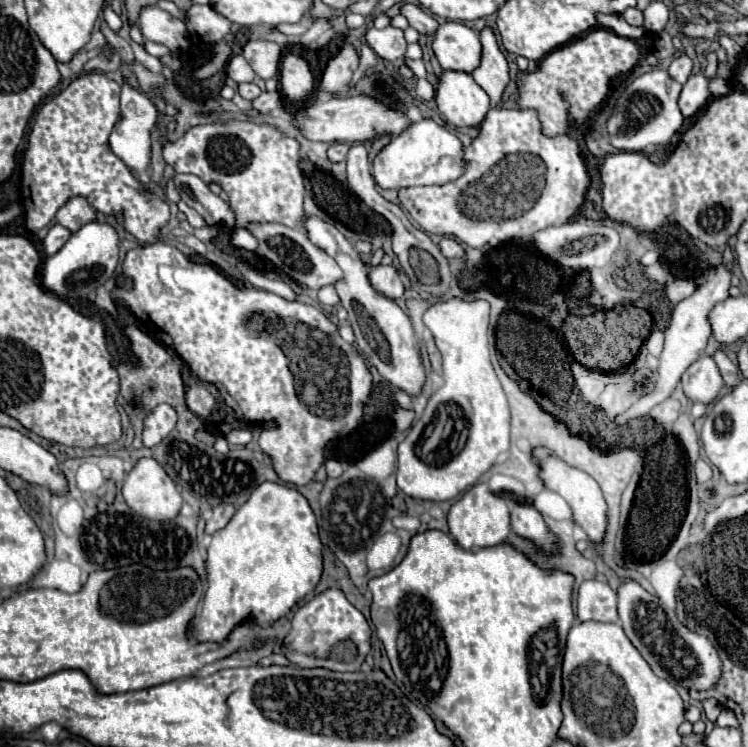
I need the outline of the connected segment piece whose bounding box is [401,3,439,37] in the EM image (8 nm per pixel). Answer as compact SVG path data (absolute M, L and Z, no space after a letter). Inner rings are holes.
M405 3L401 7L401 13L409 19L409 25L413 29L417 29L421 35L431 35L433 37L437 33L437 27L439 27L437 19L433 15L429 15L427 11L423 11L421 7L411 5L411 3Z

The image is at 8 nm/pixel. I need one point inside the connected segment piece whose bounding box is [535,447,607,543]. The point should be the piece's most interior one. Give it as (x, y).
(584, 496)

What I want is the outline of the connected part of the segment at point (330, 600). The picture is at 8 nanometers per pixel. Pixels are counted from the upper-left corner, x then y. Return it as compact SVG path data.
M327 589L323 593L319 593L313 601L309 601L307 605L303 605L291 623L291 631L285 635L283 645L281 645L281 653L297 667L323 667L329 671L338 672L357 672L360 670L361 664L365 660L367 654L371 651L371 629L367 619L363 617L363 613L359 609L355 609L343 595L343 591L339 589Z

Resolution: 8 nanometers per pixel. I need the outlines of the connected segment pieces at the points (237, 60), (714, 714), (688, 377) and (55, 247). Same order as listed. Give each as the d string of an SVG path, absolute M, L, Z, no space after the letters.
M235 55L235 57L229 61L229 65L227 65L227 75L229 75L233 81L237 81L237 83L253 81L253 77L255 77L251 65L249 65L249 63L245 61L245 57L241 57L241 55Z
M705 699L705 701L701 701L703 703L703 709L705 709L705 715L707 715L707 719L711 719L711 721L717 721L717 717L719 717L719 713L721 713L721 705L715 701L715 699Z
M701 355L685 371L685 377L681 379L681 383L683 383L685 397L691 399L693 403L703 403L703 405L713 403L723 389L723 377L715 361L705 355Z
M53 225L53 227L49 229L49 233L47 233L47 237L43 239L43 247L45 247L47 257L55 255L55 253L65 245L65 241L67 241L69 237L71 237L69 229L65 229L65 227L61 227L61 225Z

